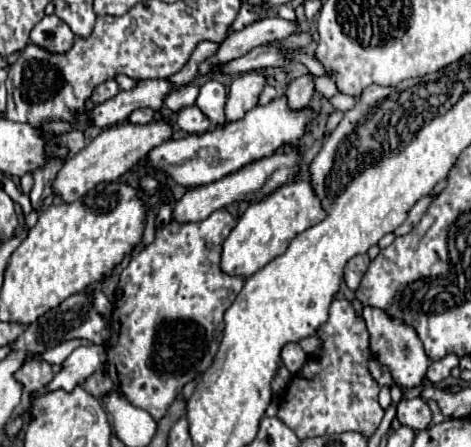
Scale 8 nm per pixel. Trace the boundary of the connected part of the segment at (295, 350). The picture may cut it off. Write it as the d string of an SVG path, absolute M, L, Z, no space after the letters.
M291 342L291 344L283 346L283 350L281 350L281 364L291 374L295 374L305 362L307 362L307 354L301 350L301 346L297 342Z

